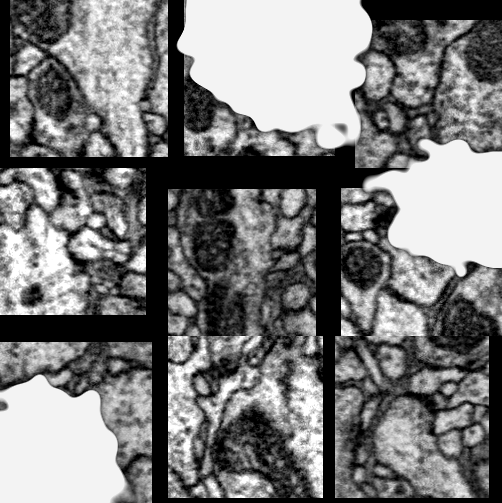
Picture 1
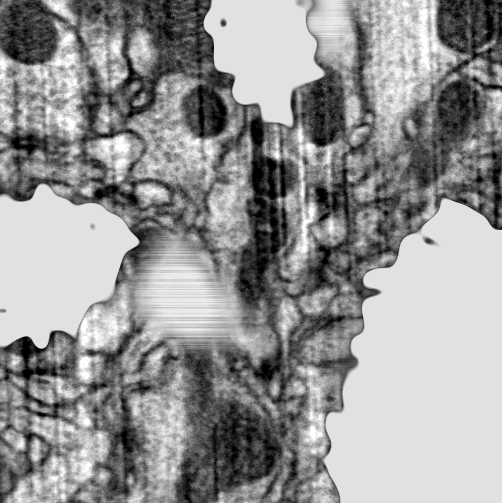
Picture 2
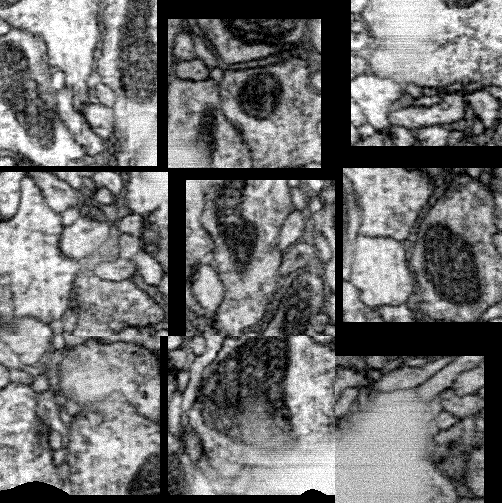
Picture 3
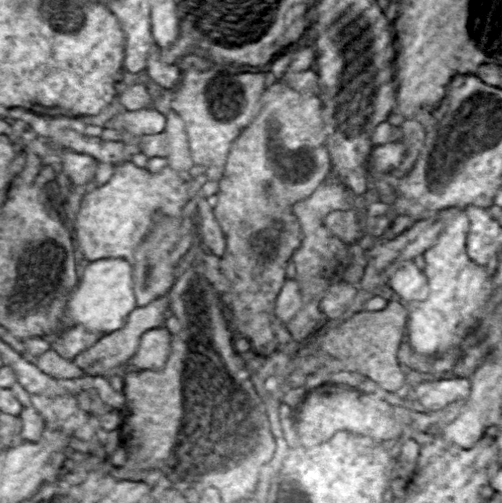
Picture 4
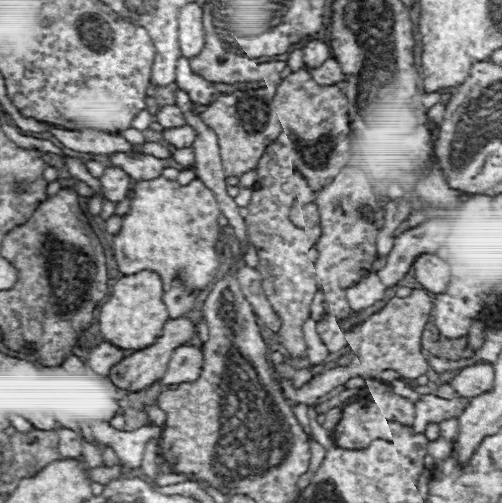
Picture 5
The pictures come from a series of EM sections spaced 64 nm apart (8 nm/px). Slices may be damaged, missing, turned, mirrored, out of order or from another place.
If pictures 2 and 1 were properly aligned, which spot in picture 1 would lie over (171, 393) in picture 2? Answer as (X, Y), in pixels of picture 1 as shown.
(318, 388)

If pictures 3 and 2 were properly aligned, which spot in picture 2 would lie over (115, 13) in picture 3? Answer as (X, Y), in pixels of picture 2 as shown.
(351, 54)

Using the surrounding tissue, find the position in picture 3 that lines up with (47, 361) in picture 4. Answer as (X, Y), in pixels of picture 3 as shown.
(405, 378)

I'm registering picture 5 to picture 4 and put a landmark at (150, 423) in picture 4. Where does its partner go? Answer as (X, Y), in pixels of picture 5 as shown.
(186, 437)

